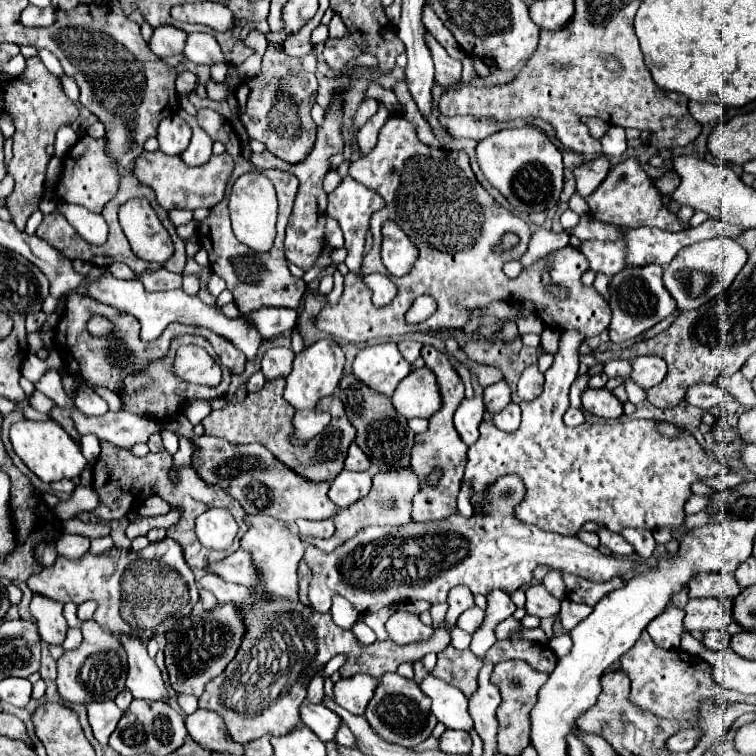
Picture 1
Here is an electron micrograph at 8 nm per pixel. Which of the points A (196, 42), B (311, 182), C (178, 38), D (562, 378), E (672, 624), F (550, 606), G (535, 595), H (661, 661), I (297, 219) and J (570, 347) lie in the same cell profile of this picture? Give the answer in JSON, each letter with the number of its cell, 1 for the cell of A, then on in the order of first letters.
{"A":1,"B":2,"C":3,"D":4,"E":5,"F":6,"G":6,"H":7,"I":2,"J":4}

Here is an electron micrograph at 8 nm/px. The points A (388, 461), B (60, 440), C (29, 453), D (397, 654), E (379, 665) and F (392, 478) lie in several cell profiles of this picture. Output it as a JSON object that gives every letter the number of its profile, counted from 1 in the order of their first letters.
{"A":1,"B":2,"C":2,"D":3,"E":3,"F":4}

